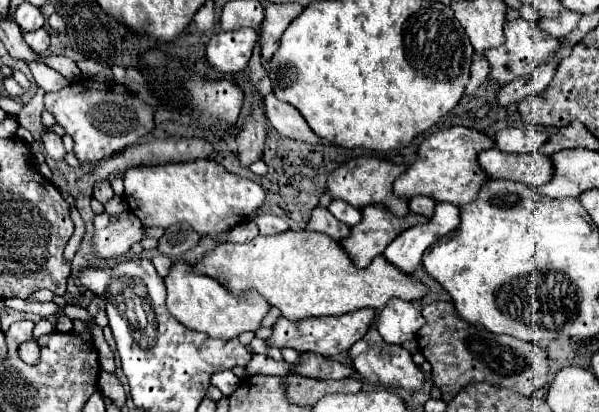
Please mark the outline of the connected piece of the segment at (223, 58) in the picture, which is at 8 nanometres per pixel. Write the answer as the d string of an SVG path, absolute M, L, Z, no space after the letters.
M239 28L235 32L217 32L207 44L207 60L225 74L235 74L247 68L251 52L257 44L253 28Z

